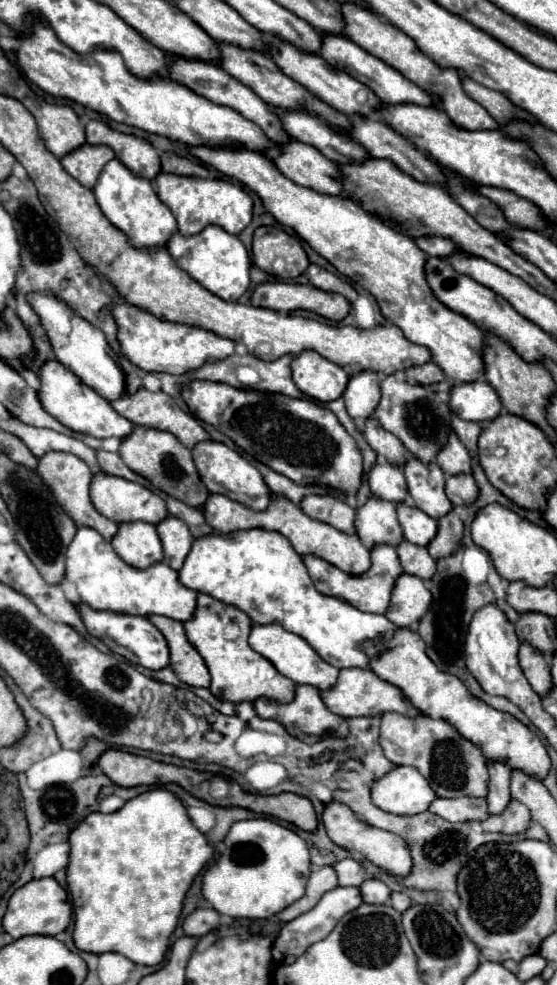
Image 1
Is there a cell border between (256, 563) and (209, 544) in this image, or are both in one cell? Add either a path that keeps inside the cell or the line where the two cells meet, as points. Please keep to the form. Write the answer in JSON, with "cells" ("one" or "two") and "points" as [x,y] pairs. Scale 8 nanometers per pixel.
{"cells":"one","points":[[251,550]]}

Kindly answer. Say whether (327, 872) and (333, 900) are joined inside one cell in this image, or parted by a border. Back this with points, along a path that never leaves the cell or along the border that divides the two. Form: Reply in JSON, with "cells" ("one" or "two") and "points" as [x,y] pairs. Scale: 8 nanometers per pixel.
{"cells":"two","points":[[285,924],[288,921],[292,921],[292,919],[296,919],[302,913],[313,909],[328,891],[332,891],[332,889],[339,886]]}

